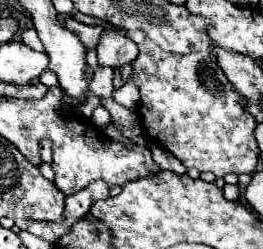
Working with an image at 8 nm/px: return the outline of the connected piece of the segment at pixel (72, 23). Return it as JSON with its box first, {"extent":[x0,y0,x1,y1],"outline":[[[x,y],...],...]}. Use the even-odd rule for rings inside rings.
{"extent":[64,17,102,48],"outline":[[[68,17],[64,25],[66,25],[66,29],[74,31],[87,48],[94,48],[98,45],[98,41],[100,41],[100,33],[102,33],[100,27],[90,27],[90,25],[78,23],[74,17]]]}

